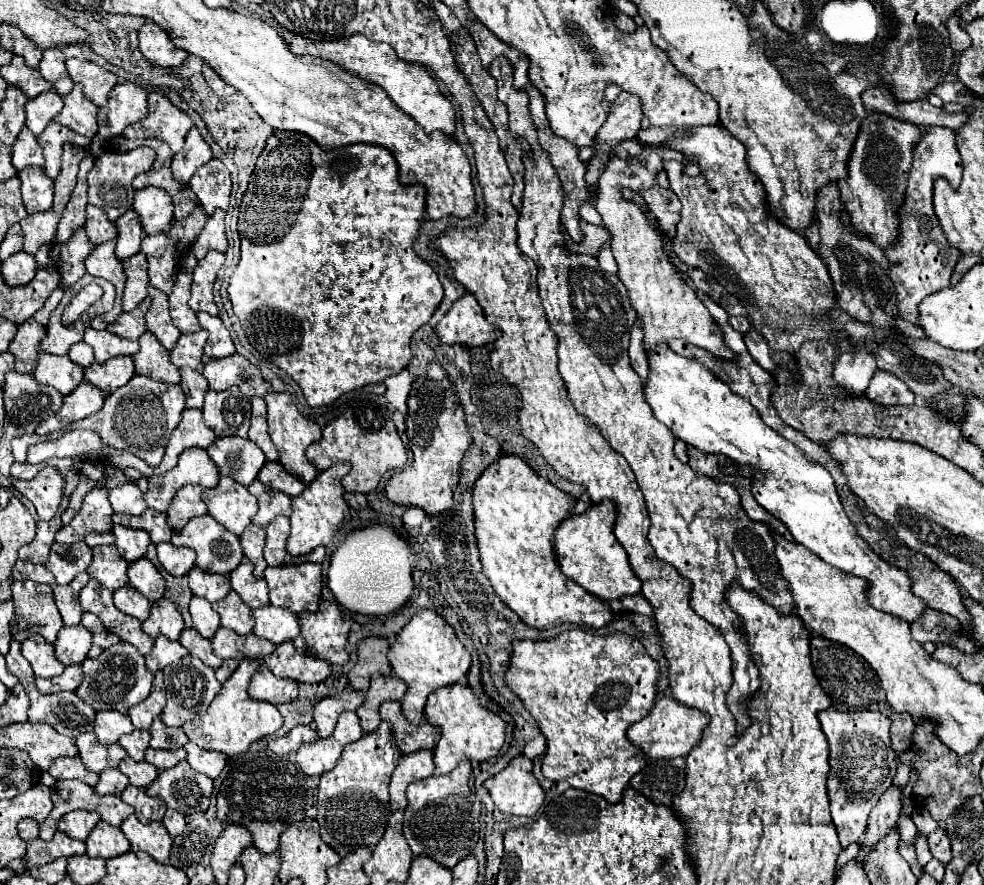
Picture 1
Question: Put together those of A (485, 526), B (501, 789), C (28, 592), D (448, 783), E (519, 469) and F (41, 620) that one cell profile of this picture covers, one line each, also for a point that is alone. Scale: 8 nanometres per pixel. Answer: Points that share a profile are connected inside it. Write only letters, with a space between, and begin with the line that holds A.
A E
B
C F
D

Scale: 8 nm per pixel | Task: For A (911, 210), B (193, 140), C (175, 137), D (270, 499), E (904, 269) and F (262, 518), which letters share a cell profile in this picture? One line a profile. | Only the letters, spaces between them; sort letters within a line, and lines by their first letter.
A E
B
C
D F

